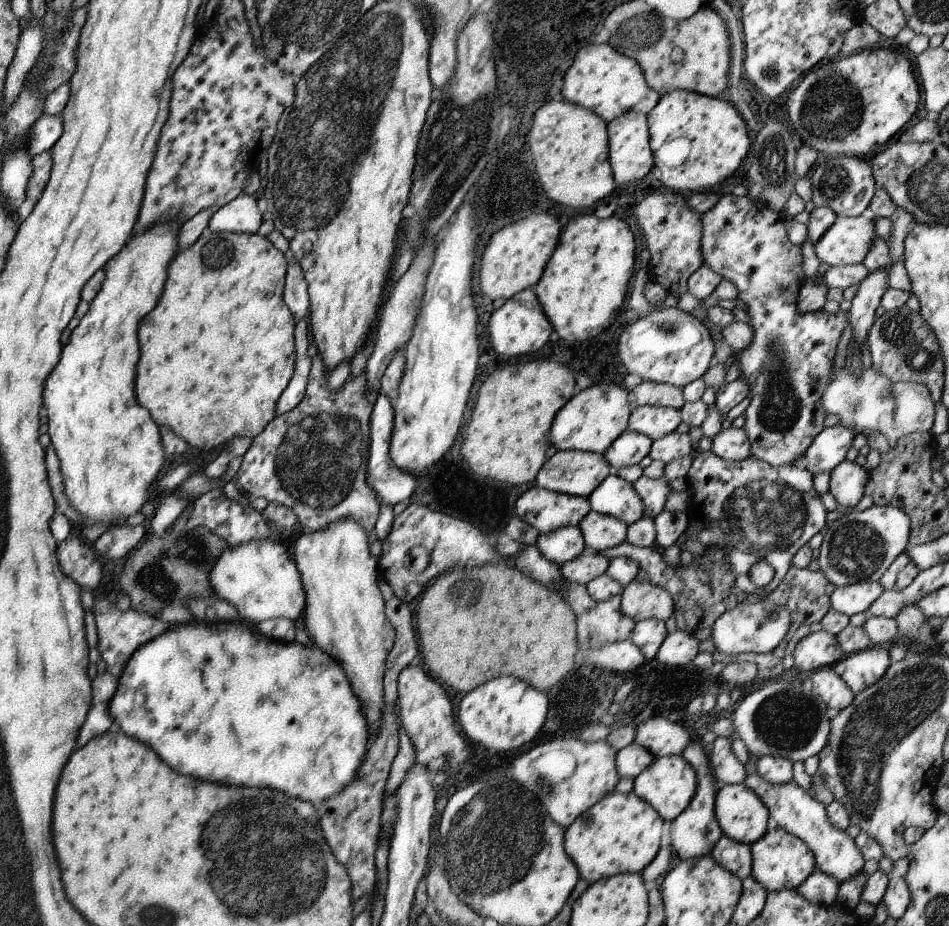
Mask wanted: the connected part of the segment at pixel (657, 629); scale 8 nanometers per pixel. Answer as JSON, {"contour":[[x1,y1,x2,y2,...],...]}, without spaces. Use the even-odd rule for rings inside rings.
{"contour":[[646,619,635,622,631,632,632,642,640,648,647,660,653,659,659,651,662,642,668,636,665,621]]}

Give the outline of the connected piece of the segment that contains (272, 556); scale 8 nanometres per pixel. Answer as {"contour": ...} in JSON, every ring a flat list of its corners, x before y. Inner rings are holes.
{"contour":[[279,538,250,540,238,546,228,546,216,560,210,581,213,594,228,601,244,621,257,624,282,617,300,623,300,616,305,613,307,593,302,575]]}

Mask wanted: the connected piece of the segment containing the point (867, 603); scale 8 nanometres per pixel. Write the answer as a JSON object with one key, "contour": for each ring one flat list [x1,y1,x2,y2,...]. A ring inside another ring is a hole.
{"contour":[[879,581,854,582,846,586,835,587,830,595,831,608,848,617,858,612,867,611,877,598,883,593,884,588]]}

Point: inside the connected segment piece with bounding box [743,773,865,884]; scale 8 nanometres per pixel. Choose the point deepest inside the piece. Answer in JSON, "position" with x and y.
{"position":[791,808]}

